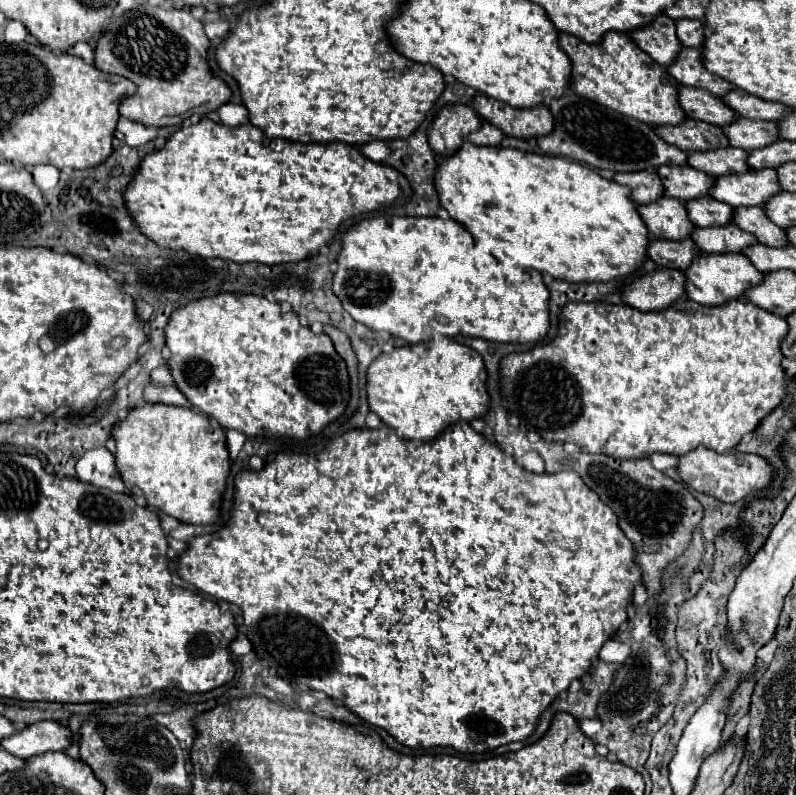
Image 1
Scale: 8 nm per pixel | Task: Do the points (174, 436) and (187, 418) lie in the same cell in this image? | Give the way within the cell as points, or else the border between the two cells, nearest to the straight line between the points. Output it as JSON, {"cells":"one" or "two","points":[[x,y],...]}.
{"cells":"one","points":[[181,434]]}

